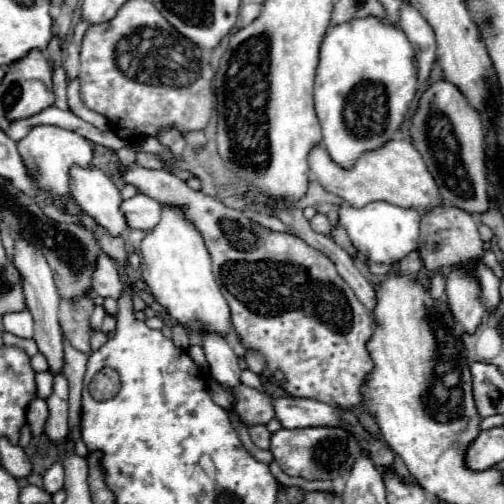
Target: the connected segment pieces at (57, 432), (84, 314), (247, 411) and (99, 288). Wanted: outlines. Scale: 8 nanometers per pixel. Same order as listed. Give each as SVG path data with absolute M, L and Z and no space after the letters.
M63 374L55 376L53 394L47 398L49 406L49 420L45 426L47 438L61 446L69 440L69 426L67 426L67 378Z
M93 296L83 298L77 304L71 304L67 300L61 302L59 314L61 314L61 330L69 338L69 342L83 354L89 354L89 316L93 310Z
M239 386L235 392L235 398L237 398L235 408L245 426L267 424L269 420L273 420L273 416L275 416L273 404L265 392L259 392L259 390L247 388L247 386Z
M105 254L99 256L97 268L93 272L93 290L95 290L95 294L99 294L103 298L107 298L107 296L119 298L127 290L127 286L121 280L121 274L119 274L117 266Z

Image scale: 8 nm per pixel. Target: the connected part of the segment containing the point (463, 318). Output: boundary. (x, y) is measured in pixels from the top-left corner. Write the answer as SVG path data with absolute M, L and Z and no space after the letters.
M453 268L447 272L447 298L451 314L463 332L473 334L483 324L487 310L481 302L479 284L467 268Z

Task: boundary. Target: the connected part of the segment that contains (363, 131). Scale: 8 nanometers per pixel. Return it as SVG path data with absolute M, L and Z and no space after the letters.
M359 18L359 20L349 20L341 26L329 26L323 44L321 44L321 54L319 54L319 76L315 78L315 112L321 124L321 132L323 132L323 146L327 150L327 154L333 158L335 164L343 166L343 168L351 168L355 166L355 162L359 160L359 154L367 154L371 150L377 150L379 146L385 146L389 140L393 140L395 132L399 132L401 124L405 122L407 110L409 110L409 102L415 98L417 92L417 68L415 68L415 54L411 54L411 44L407 42L407 36L403 34L403 30L399 30L397 26L389 24L389 22L381 22L377 18Z

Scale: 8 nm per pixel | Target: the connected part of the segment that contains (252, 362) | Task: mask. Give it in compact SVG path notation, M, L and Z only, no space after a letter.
M247 350L247 356L245 356L245 362L247 362L247 366L249 366L249 370L251 372L255 372L255 374L261 374L261 370L263 370L263 358L257 354L257 352L253 352L253 350Z

